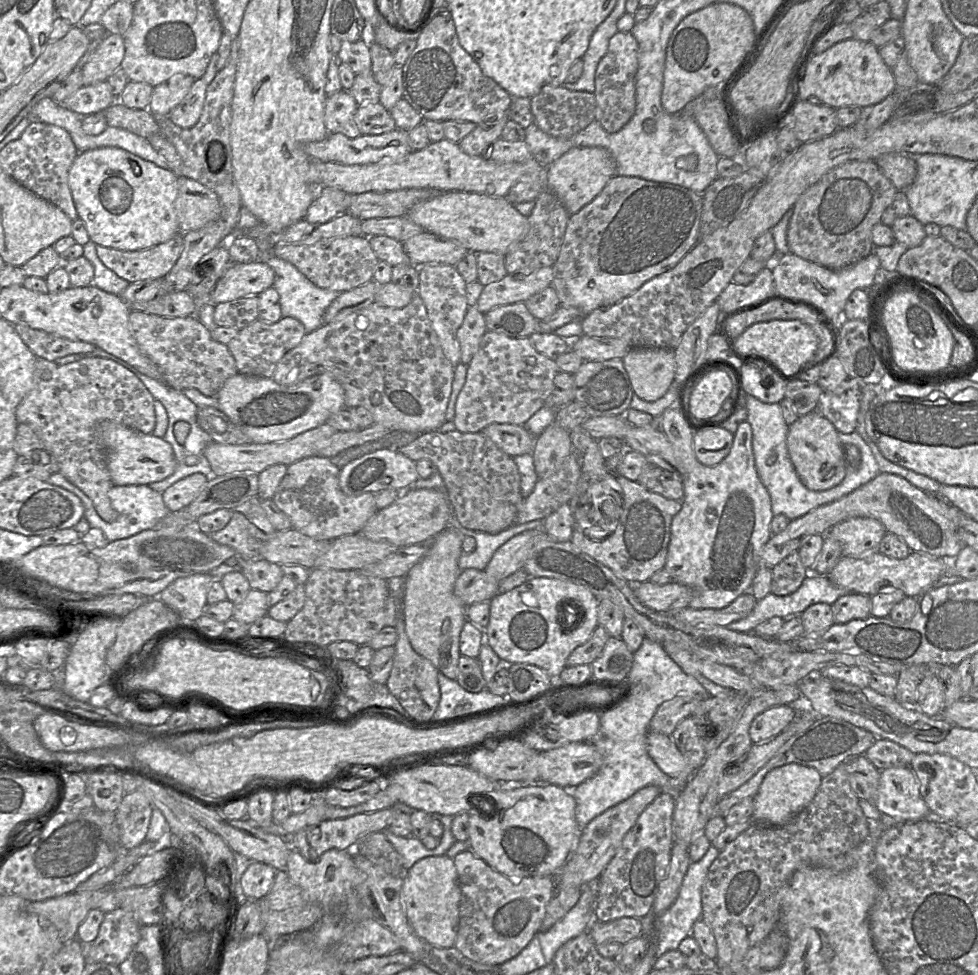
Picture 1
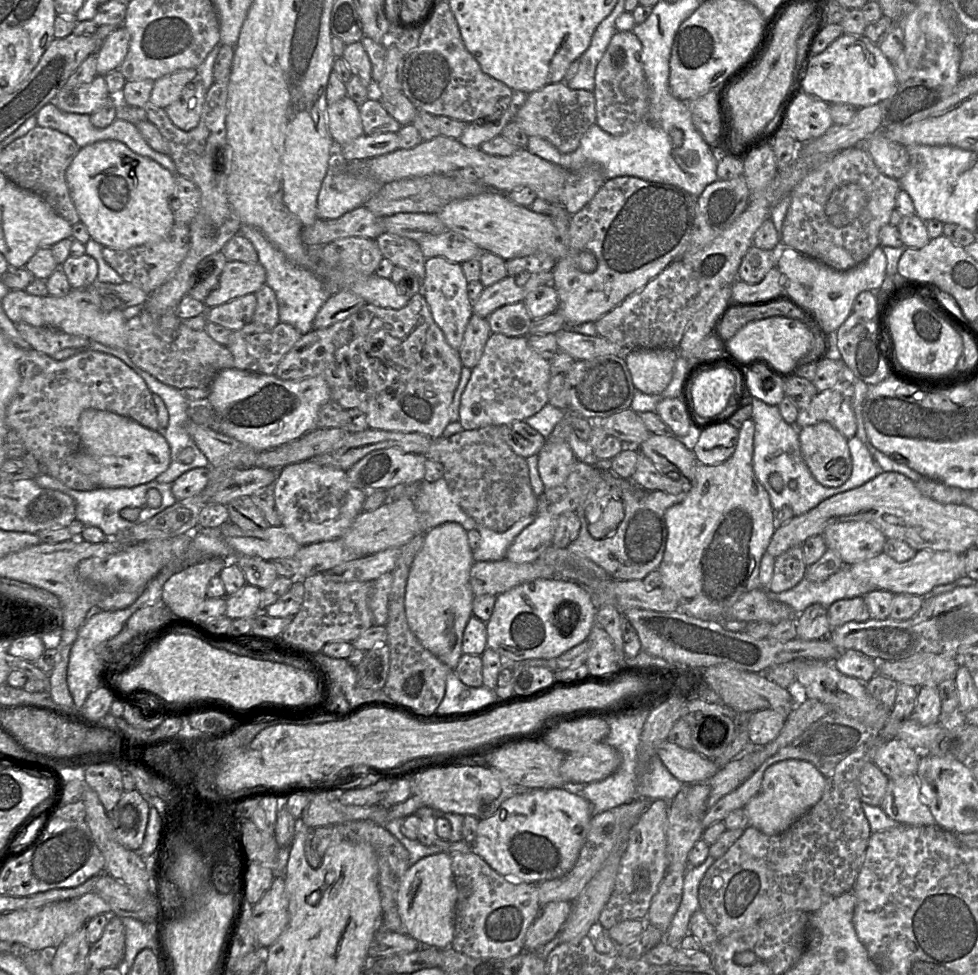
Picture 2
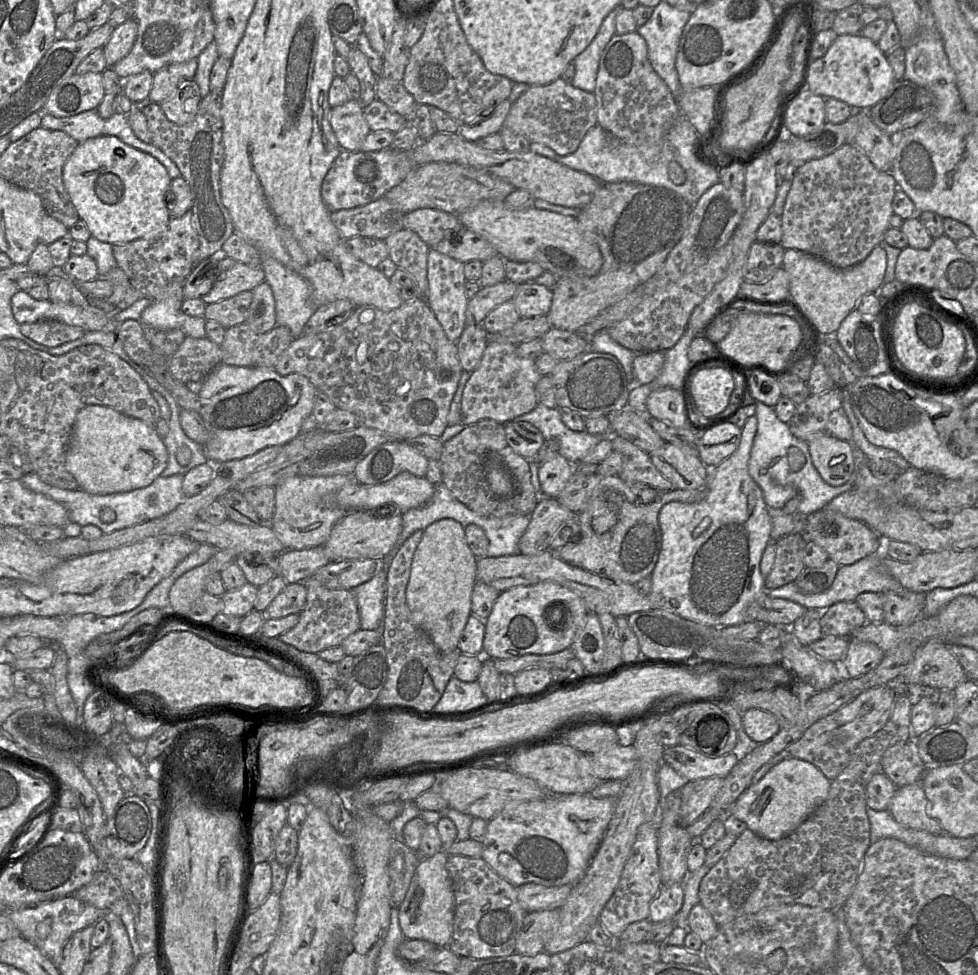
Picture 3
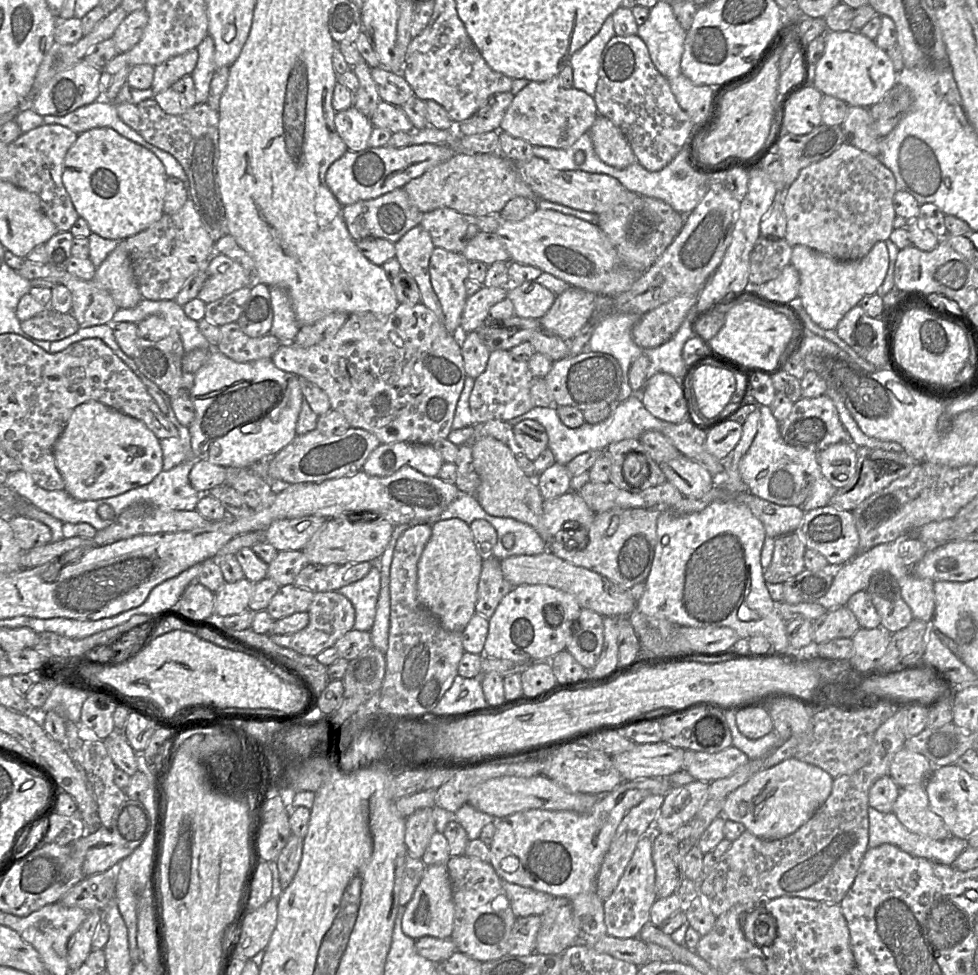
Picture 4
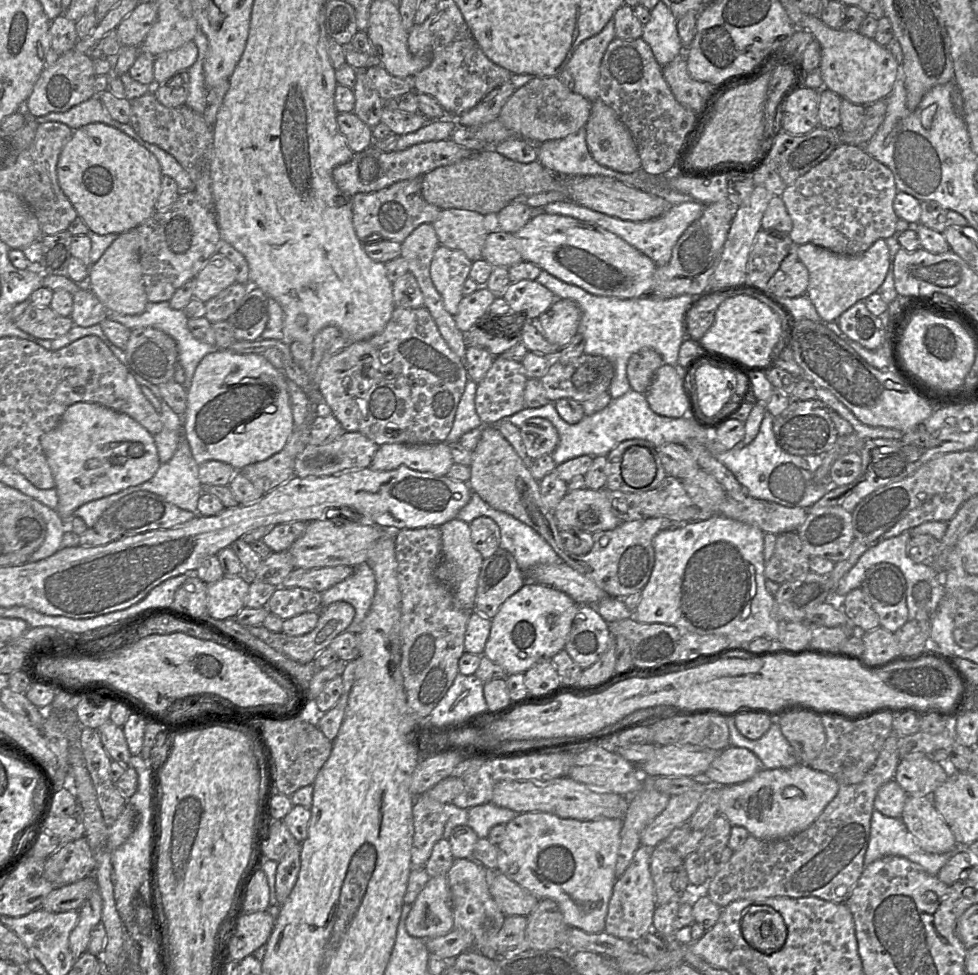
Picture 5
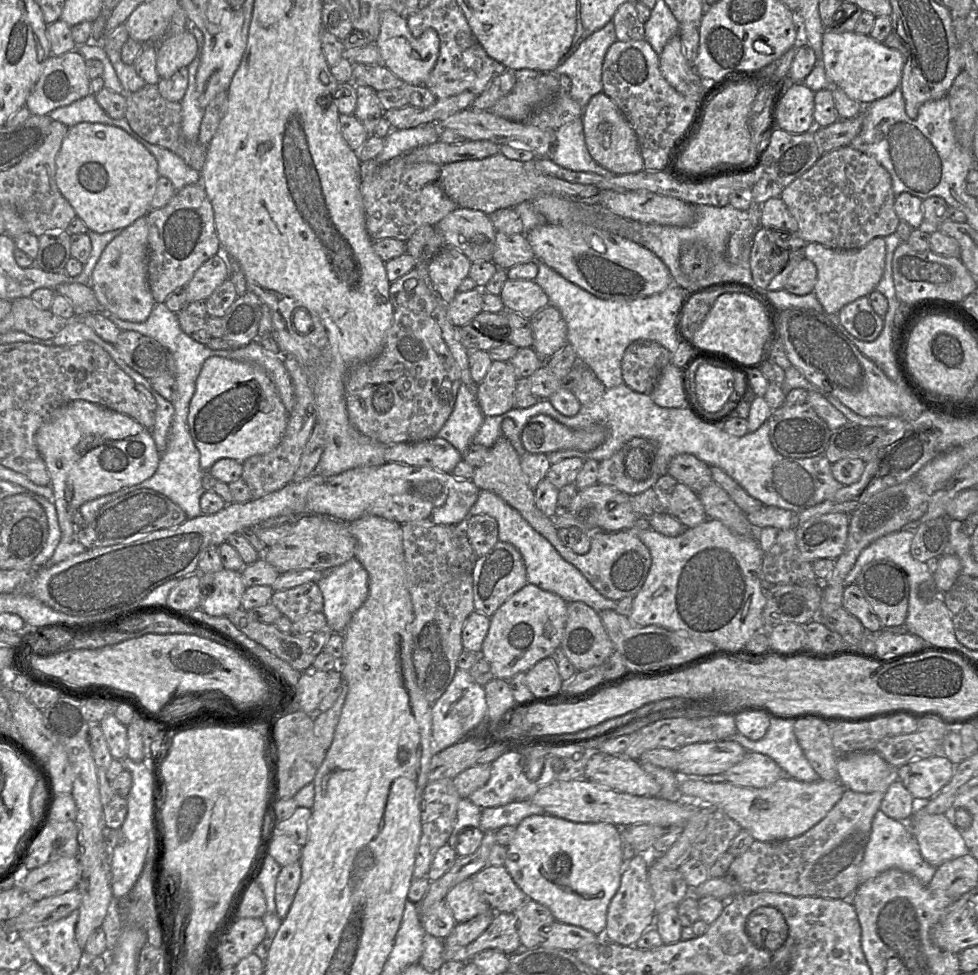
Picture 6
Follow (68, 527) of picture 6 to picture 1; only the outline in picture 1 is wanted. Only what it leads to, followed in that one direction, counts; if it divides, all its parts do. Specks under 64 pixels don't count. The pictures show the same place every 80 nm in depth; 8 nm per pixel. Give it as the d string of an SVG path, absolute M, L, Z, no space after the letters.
M111 420L98 423L98 437L106 449L107 467L114 486L150 485L166 479L176 470L173 448L163 437L144 434Z

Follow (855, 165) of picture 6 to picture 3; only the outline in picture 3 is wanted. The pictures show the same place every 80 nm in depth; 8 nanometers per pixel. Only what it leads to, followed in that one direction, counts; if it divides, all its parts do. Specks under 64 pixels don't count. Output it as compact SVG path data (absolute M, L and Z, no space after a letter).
M844 144L835 152L820 159L807 161L794 171L782 218L781 246L811 254L839 269L853 267L865 260L874 247L884 240L894 214L893 198L897 183L890 172L878 170L867 156L853 144Z

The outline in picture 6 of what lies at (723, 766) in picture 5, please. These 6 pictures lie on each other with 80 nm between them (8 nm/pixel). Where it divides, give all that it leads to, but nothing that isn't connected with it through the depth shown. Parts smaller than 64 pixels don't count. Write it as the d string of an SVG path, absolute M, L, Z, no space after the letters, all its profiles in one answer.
M751 751L723 775L728 783L751 788L766 788L787 776L772 758Z

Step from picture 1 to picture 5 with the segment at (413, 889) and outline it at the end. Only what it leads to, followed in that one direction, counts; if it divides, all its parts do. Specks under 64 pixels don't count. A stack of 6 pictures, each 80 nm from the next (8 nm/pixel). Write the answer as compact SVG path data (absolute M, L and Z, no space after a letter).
M446 875L431 877L412 904L406 919L408 933L428 940L454 928L450 887Z

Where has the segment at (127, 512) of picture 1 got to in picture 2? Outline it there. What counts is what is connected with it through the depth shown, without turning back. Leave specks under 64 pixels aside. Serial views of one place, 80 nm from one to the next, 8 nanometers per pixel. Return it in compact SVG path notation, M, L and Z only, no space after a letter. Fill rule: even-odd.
M38 475L34 480L42 488L58 490L70 496L76 506L76 520L82 522L84 526L99 528L107 537L114 537L119 532L144 523L177 502L172 493L172 484L159 483L156 480L131 488L96 488L91 491L73 490L49 475ZM150 489L156 489L161 494L162 502L157 508L149 508L147 506L147 493ZM124 508L141 508L139 518L133 522L125 520L120 515L121 510Z

